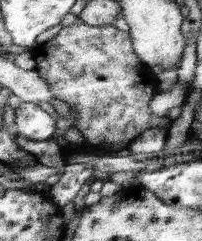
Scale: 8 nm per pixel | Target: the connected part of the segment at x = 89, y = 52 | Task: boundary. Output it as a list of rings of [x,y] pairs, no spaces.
[[[77,20],[72,26],[64,26],[50,42],[37,45],[29,57],[35,60],[35,69],[48,82],[55,98],[67,102],[74,110],[76,128],[86,139],[87,146],[104,146],[119,151],[129,146],[130,142],[151,128],[169,128],[180,115],[178,110],[165,116],[154,116],[150,110],[150,100],[156,94],[154,78],[148,78],[148,65],[143,62],[133,48],[133,38],[128,32],[122,32],[115,26],[93,26]]]

